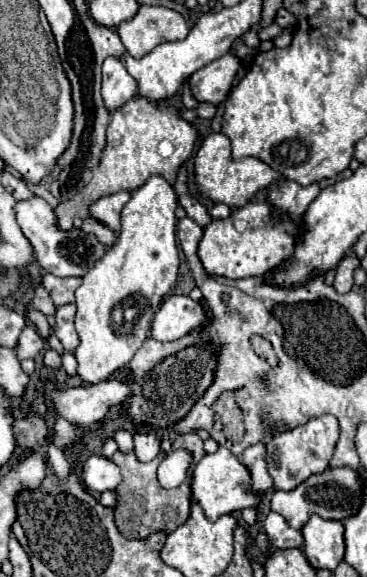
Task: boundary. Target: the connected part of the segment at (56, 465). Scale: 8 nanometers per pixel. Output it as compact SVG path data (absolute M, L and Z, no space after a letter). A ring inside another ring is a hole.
M48 437L48 461L50 461L54 473L56 473L60 479L64 479L64 477L68 475L68 471L70 471L68 459L66 459L64 451L54 445L54 439L52 439L52 437Z

